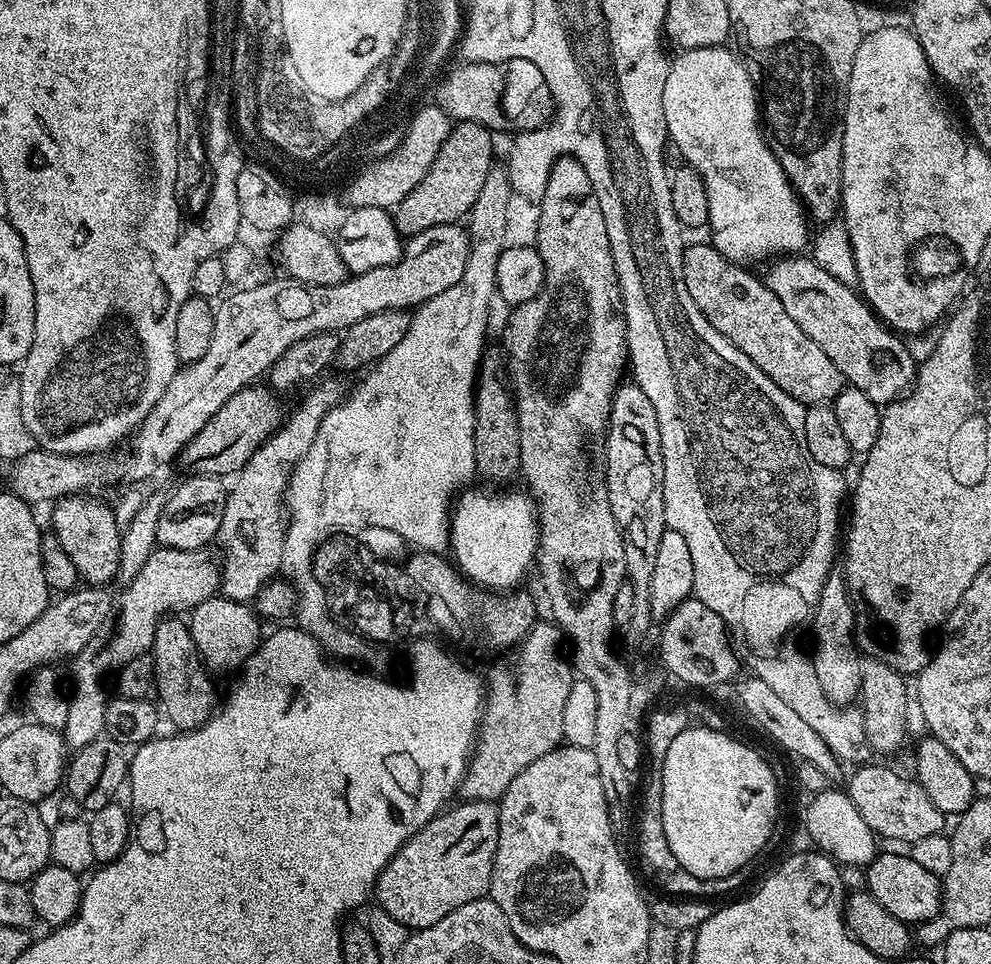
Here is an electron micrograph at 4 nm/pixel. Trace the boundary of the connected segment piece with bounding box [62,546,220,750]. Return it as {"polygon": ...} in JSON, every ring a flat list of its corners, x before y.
{"polygon":[[156,547,146,558,146,566,138,570,129,584,123,585,121,596,115,597,112,609,108,617,98,626,94,638,82,646,77,656,71,657,72,664,72,692,68,696,68,713,66,714,66,726,62,730,64,743,69,749,75,750,86,746,90,742,101,739,105,731,104,714,108,709,109,693,104,693,104,679,108,675,119,673,120,667,134,658,145,655,151,649,154,642,154,634,160,620,173,614,188,614,202,601,206,601,217,593,220,584,220,571,218,560,211,556,208,548,198,550,174,550,173,548]]}

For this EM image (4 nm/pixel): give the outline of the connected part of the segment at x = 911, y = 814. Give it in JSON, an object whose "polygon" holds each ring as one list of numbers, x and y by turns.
{"polygon":[[873,762,861,765,856,771,846,792,862,811,866,824,881,839,904,842,906,846,928,838,945,829,946,817,926,795,926,790,908,775,900,776,894,769]]}

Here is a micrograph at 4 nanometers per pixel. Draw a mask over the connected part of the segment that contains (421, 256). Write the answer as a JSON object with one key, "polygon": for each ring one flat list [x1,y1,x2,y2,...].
{"polygon":[[459,223,443,224,442,226,430,226,430,230,422,230,421,232,419,232,419,234,417,234,417,236,409,236,407,237,406,243,403,245,402,251,400,253,400,257,398,258,398,262,394,262,390,266,378,266,374,270,366,270,365,272,357,272,355,274,349,275,348,279,343,280,342,282,338,282,338,286,310,286,309,284,303,284,302,282,298,282,297,280,293,280,291,278,283,278,284,280,268,280,265,282,265,284,256,284,253,286,253,288,241,287,239,290,236,290,236,291,241,290,241,292,236,292,233,294,233,296,225,295,223,299,219,301,219,303,221,302,221,304,217,303,215,305,216,317,214,318,214,335,211,336,210,338,210,347,206,350,206,354,202,354,202,358,198,358,192,364,186,364,186,365,177,367,176,373,174,374,174,378,170,378,170,386,166,386,166,390,162,390,162,398,158,398,158,402,154,402,154,410,150,410,150,414,146,417,146,419,142,421,142,423,140,424,140,427,137,428,136,431,132,433,130,437,130,443,127,445,127,447,129,446,128,452,122,453,121,456,112,456,116,454,89,454,87,456,67,456,66,454,54,454,53,452,47,452,45,448,37,446,32,449,32,452,30,454,26,454,21,460,17,460,15,461,15,463,11,465,12,485,10,485,10,491,12,495,17,496,18,498,22,498,23,500,27,502,27,504,31,504,33,506,39,506,39,504,45,504,45,506,48,506,48,505,51,505,55,501,61,500,61,498,64,496,71,496,73,494,83,493,86,489,88,489,86,487,94,483,95,480,97,480,97,482,100,484,108,484,110,482,116,482,118,480,128,480,124,482,140,482,136,480,144,480,147,478,147,476,154,475,155,472,158,471,159,468,163,466,163,464,168,464,171,462,171,460,173,463,173,461,175,461,177,457,179,457,181,450,183,450,184,447,186,447,188,443,191,442,191,440,193,440,193,438,195,438,196,435,200,433,200,431,202,430,202,426,206,426,206,422,210,422,210,418,214,418,214,414,218,414,218,410,222,410,222,406,226,406,226,402,230,402,230,398,234,398,234,394,238,394,238,390,242,390,243,388,247,388,257,383,257,381,259,381,261,377,263,377,265,373,267,373,268,369,274,366,274,362,278,362,278,358,282,358,282,354,286,354,286,350,290,350,290,346,294,346,294,342,302,342,302,338,310,338,311,336,313,336,314,334,318,334,319,332,335,332,337,334,343,333,345,328,349,328,350,326,354,326,358,322,362,322,362,318,370,318,370,314,382,314,382,310,402,310,403,308,407,308,409,310,415,310,419,308,420,305,426,303,427,300,429,300,430,298,438,298,438,294,442,294,442,290,450,290,450,286,454,286,458,282,458,280,462,278,462,272,466,270,466,260,468,258,468,246,470,243,470,237,467,231,465,231,463,227,461,228,460,227,461,225]]}

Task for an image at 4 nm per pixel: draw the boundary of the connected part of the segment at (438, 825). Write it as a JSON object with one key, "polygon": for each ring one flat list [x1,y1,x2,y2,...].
{"polygon":[[464,800,460,805,449,807,447,810,435,816,426,827,418,834,406,841,398,850,398,854,394,854,394,858,390,860,388,865,382,870,382,874,376,880,374,889,374,900,377,900,379,911,390,914,390,918,394,918,400,924,409,930,419,930,434,926,434,922,442,922,442,918,446,918,446,914,450,914,454,910,458,910,458,906,466,906,466,902,474,902,475,900,485,899,489,895,492,887,492,867,494,866,494,858,498,850,498,816,500,814,499,807,490,800]]}

